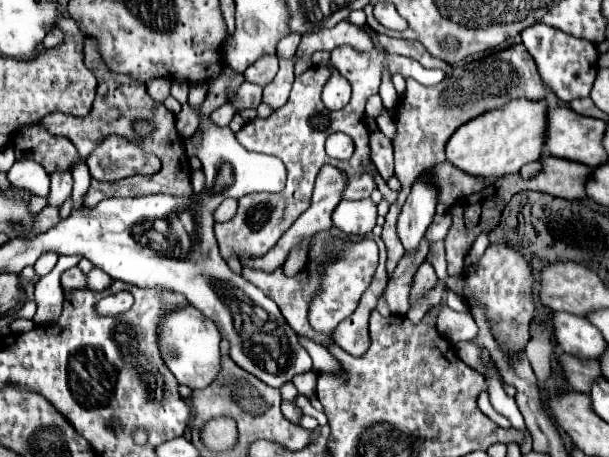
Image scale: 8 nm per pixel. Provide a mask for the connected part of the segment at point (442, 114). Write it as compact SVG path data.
M515 44L507 50L501 50L497 54L489 54L485 58L457 64L453 66L453 74L445 76L441 84L435 86L423 86L413 78L407 78L407 90L397 100L397 108L393 114L393 122L397 128L397 134L393 138L395 148L395 176L401 182L401 190L397 194L397 200L389 208L389 214L385 218L383 226L383 242L387 246L387 272L391 274L401 256L405 254L399 238L397 238L397 218L401 214L401 206L405 204L409 190L417 176L425 172L427 168L435 166L437 162L445 162L445 142L449 136L463 126L465 122L489 112L503 108L509 100L545 100L549 96L549 88L541 82L541 76L537 74L537 66L531 58L531 54L525 50L525 46Z

